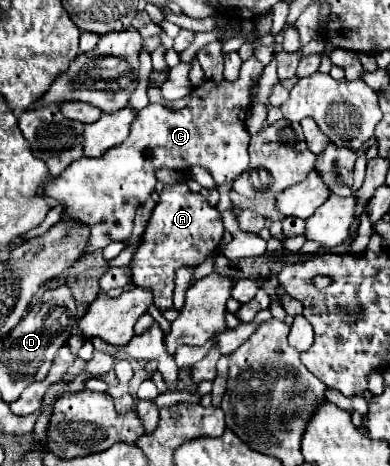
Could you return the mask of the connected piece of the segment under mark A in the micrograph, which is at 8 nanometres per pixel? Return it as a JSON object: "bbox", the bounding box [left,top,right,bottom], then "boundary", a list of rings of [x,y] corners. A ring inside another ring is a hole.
{"bbox":[131,181,221,309],"boundary":[[[183,181],[165,185],[159,193],[159,201],[155,203],[147,229],[143,233],[143,245],[137,247],[131,259],[133,281],[141,281],[141,285],[153,293],[153,303],[157,309],[171,309],[177,267],[199,266],[215,253],[221,239],[221,215],[215,207],[209,205],[209,201],[201,193],[193,193]]]}

